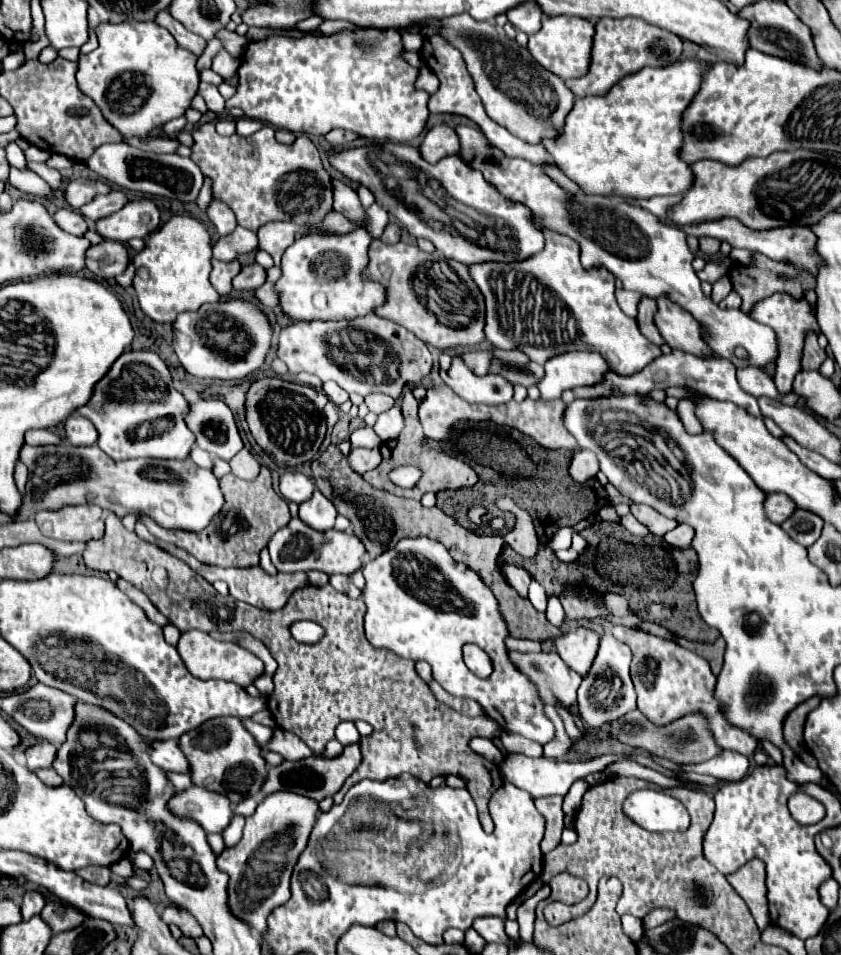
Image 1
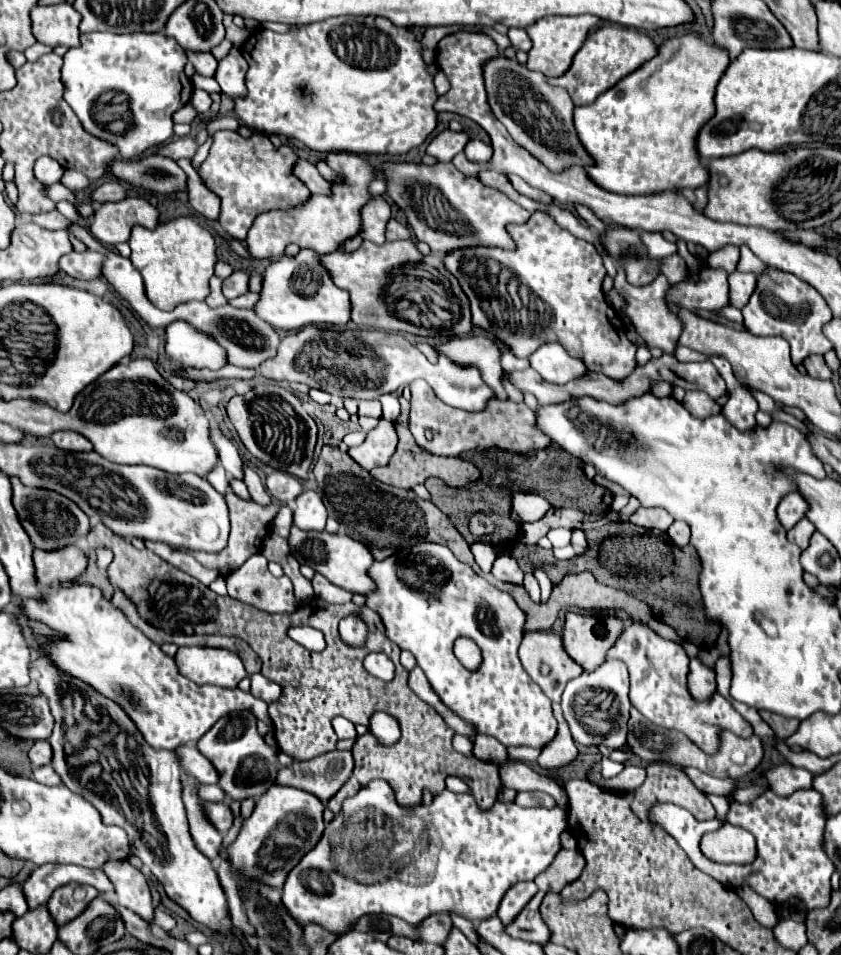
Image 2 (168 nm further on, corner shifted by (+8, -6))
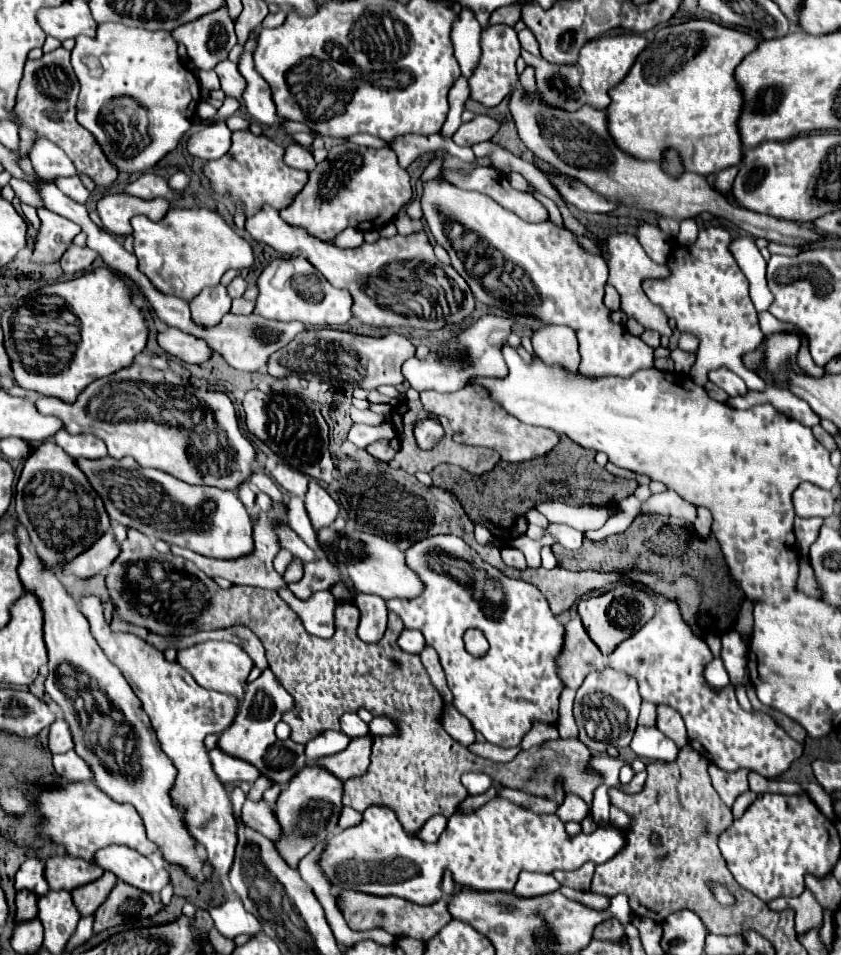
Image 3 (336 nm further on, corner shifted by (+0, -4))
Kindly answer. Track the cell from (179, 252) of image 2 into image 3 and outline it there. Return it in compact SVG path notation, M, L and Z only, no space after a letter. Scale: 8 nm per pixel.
M171 209L159 223L151 223L145 215L137 215L131 225L139 269L149 277L155 289L165 295L191 301L201 289L219 285L227 269L239 271L253 265L251 245L209 209Z

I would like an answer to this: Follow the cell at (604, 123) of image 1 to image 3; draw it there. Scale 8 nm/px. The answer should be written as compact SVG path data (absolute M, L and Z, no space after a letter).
M689 21L659 29L655 39L637 57L627 77L609 91L611 105L607 107L607 129L615 145L631 157L659 163L665 157L665 151L675 149L685 171L697 175L715 175L727 167L739 165L741 143L737 133L737 113L741 113L741 93L733 81L733 71L755 47L757 41L747 33L711 21Z

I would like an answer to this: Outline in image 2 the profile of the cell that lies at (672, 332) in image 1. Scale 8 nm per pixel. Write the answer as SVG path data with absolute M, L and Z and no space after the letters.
M617 269L615 275L615 285L617 293L623 297L625 305L623 305L623 313L629 317L629 321L635 325L637 333L645 339L647 347L659 347L665 353L673 353L677 347L677 339L681 335L681 321L677 319L677 315L673 315L665 303L665 291L669 289L669 281L663 273L657 275L657 279L653 283L649 283L649 287L633 287L627 279L625 279L625 271Z

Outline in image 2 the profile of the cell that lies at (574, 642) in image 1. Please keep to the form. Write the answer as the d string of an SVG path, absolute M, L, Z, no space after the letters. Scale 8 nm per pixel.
M569 611L563 627L565 649L585 671L597 669L623 627L625 623L617 615L581 615Z

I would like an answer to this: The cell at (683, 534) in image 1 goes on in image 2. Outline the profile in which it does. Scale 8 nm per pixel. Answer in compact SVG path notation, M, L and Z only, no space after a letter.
M675 521L671 527L669 527L669 537L675 541L675 545L679 547L685 547L689 543L689 537L691 537L691 529L685 521Z

